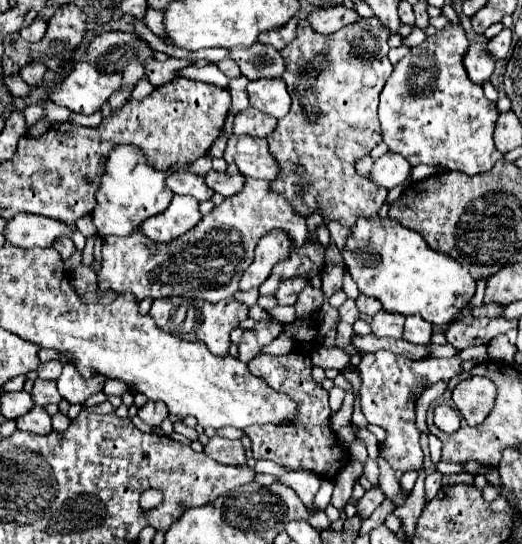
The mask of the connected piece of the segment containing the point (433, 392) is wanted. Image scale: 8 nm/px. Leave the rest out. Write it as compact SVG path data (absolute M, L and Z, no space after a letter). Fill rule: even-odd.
M439 382L431 387L428 387L420 398L417 400L415 409L416 409L416 425L417 428L421 431L421 433L428 434L428 427L426 424L426 415L427 411L430 408L430 405L433 403L435 399L441 396L447 387L445 383Z

